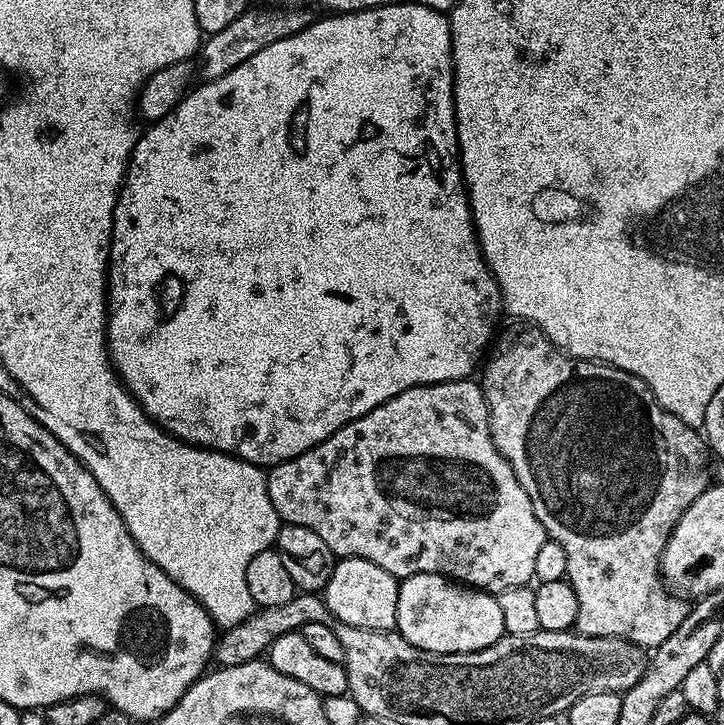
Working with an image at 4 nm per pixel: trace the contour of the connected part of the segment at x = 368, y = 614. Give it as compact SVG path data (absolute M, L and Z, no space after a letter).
M350 556L337 559L330 578L324 583L322 597L334 619L368 631L391 632L398 618L399 589L397 577L386 574L382 566Z

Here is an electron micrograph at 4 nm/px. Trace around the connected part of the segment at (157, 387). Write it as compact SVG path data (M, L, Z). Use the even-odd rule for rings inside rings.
M385 2L385 3L384 3L384 4L383 4L383 5L382 5L382 6L378 6L378 7L377 7L377 8L363 8L363 10L361 10L361 12L342 12L342 13L339 13L339 14L328 14L328 15L325 15L325 16L328 16L328 17L326 17L326 18L325 18L325 20L316 20L316 19L313 19L313 20L312 20L312 21L311 21L311 23L309 23L309 25L308 25L308 27L306 27L306 28L303 28L303 30L302 30L302 31L300 31L300 32L299 32L299 33L298 33L298 34L294 34L294 35L293 35L293 36L291 36L291 37L290 37L290 38L282 38L282 39L281 39L281 40L279 40L279 41L278 41L278 42L274 42L274 43L273 43L273 44L271 44L271 45L270 45L270 46L266 46L266 50L258 50L258 54L254 54L254 58L246 58L246 62L242 62L242 66L234 66L234 70L230 70L230 74L222 74L222 78L218 78L218 79L217 79L217 80L204 80L204 81L203 81L203 83L201 83L201 85L202 85L202 86L201 86L201 88L199 88L199 86L196 86L196 87L193 87L193 88L192 88L192 89L191 89L191 91L189 91L189 92L188 92L188 93L187 93L187 94L185 94L185 95L183 95L183 96L181 96L181 98L180 98L180 101L178 101L178 103L176 103L176 105L174 105L174 107L172 107L172 108L171 108L171 109L170 109L170 110L169 110L169 111L168 111L168 112L167 112L167 113L166 113L166 114L165 114L165 116L164 116L164 117L162 117L162 119L160 119L160 120L153 120L153 121L151 121L151 123L149 123L149 124L148 124L148 125L147 125L147 127L145 127L145 128L148 128L148 129L146 129L146 130L145 130L145 132L144 132L144 129L143 129L143 131L141 131L141 132L140 132L140 133L139 133L139 136L138 136L138 139L137 139L137 142L136 142L136 145L135 145L135 146L134 146L134 150L133 150L133 151L132 151L132 154L131 154L131 156L129 156L129 158L128 158L128 168L127 168L127 170L125 170L125 172L124 172L124 182L123 182L123 184L121 184L121 185L120 185L120 193L119 193L119 194L118 194L118 198L117 198L117 199L116 199L116 205L115 205L115 206L114 206L114 218L113 218L113 219L112 219L112 245L111 245L111 246L110 246L110 254L109 254L109 255L108 255L108 295L107 295L107 297L106 297L106 299L107 299L107 301L108 301L108 355L109 355L109 357L110 357L110 359L111 359L111 361L112 361L112 367L113 367L113 368L115 368L115 369L116 369L116 371L117 371L117 373L118 373L118 375L119 375L119 377L120 377L120 379L121 379L121 380L123 380L123 382L124 382L124 387L125 387L125 388L127 388L127 390L128 390L128 392L129 392L129 394L131 394L131 396L133 396L133 397L134 397L134 398L135 398L135 399L136 399L136 401L137 401L137 402L139 402L139 403L140 403L140 405L141 405L141 406L142 406L142 407L143 407L143 408L144 408L144 413L145 413L145 414L146 414L146 415L147 415L147 416L151 416L151 417L152 417L152 419L153 419L153 420L155 420L155 421L156 421L156 423L157 423L157 424L159 424L159 425L160 425L160 427L161 427L161 428L163 428L163 429L164 429L164 431L166 431L166 432L168 432L168 433L170 433L170 434L171 434L171 436L176 436L176 437L177 437L177 438L178 438L178 439L180 439L180 440L185 440L185 442L186 442L186 443L187 443L187 444L196 444L196 445L198 445L198 446L199 446L199 448L213 448L213 449L214 449L214 451L215 451L215 452L226 452L226 453L228 453L228 455L229 455L229 456L236 456L236 457L237 457L237 458L239 458L239 460L249 460L249 461L250 461L250 462L251 462L251 464L258 464L258 465L261 465L261 466L275 466L275 465L277 465L277 464L281 464L281 463L282 463L282 462L286 462L286 461L287 461L287 460L293 460L293 459L294 459L294 458L298 458L298 454L302 454L302 453L303 453L303 452L305 452L305 451L306 451L306 450L310 450L310 449L311 449L311 448L313 448L313 447L314 447L314 446L318 446L318 445L319 445L319 444L320 444L320 443L322 443L322 442L323 442L323 440L325 440L325 439L326 439L326 438L330 438L330 434L334 434L334 433L335 433L335 432L336 432L336 431L337 431L337 430L339 430L339 428L341 428L341 427L342 427L342 426L346 426L346 425L347 425L347 424L349 424L349 423L350 423L350 422L354 422L354 421L355 421L355 420L357 420L357 419L358 419L358 418L362 418L362 414L366 414L366 413L367 413L367 412L369 412L369 411L370 411L370 410L374 410L374 409L375 409L375 408L376 408L376 407L377 407L377 406L379 406L379 405L380 405L380 404L381 404L381 403L382 403L382 402L386 402L386 401L387 401L387 400L389 400L389 399L390 399L390 398L394 398L394 397L395 397L395 396L397 396L397 395L398 395L398 394L402 394L402 393L403 393L403 392L405 392L405 390L407 390L407 389L408 389L408 388L417 388L417 386L419 386L419 385L420 385L420 384L444 384L444 383L446 383L446 382L447 382L447 381L448 381L448 380L463 380L463 379L465 379L465 378L468 378L468 377L471 377L471 376L472 376L472 375L473 375L473 373L472 373L472 371L474 371L474 370L475 370L475 368L476 368L476 363L478 363L478 364L477 364L477 368L478 368L478 365L479 365L479 364L480 364L480 363L481 363L481 360L482 360L482 357L483 357L483 356L484 356L484 355L485 355L485 352L486 352L486 349L487 349L487 348L488 348L488 347L489 347L489 345L491 345L491 344L492 344L492 343L493 343L493 340L494 340L494 331L493 331L493 332L492 332L492 327L494 327L494 326L495 326L495 324L496 324L496 323L498 323L498 322L499 322L499 320L500 320L500 316L501 316L501 317L502 317L502 301L501 301L501 298L500 298L500 287L499 287L499 286L498 286L498 282L497 282L497 281L496 281L496 279L495 279L495 278L494 278L494 274L493 274L493 273L492 273L492 272L491 272L491 271L490 271L490 269L488 269L488 264L487 264L487 263L486 263L486 261L484 261L484 256L483 256L483 254L482 254L482 253L481 253L481 252L480 252L480 240L479 240L479 239L478 239L478 238L477 238L477 236L476 236L476 227L475 227L475 226L474 226L474 225L473 225L473 224L472 224L472 207L471 207L471 206L470 206L470 205L469 205L469 204L468 204L468 190L467 190L467 188L465 188L465 187L464 187L464 173L463 173L463 171L462 171L462 169L461 169L461 166L460 166L460 147L459 147L459 146L458 146L458 134L457 134L457 133L456 133L456 107L455 107L455 106L454 106L454 94L453 94L453 93L452 93L452 26L451 26L451 23L450 23L450 20L449 20L449 17L448 17L448 16L447 16L447 15L445 15L445 13L444 13L444 12L443 12L443 11L441 11L441 9L438 9L438 8L427 8L427 7L426 7L426 6L422 6L422 5L421 5L421 4L419 4L419 3L418 3L418 2L412 2L412 4L392 4L392 2Z

